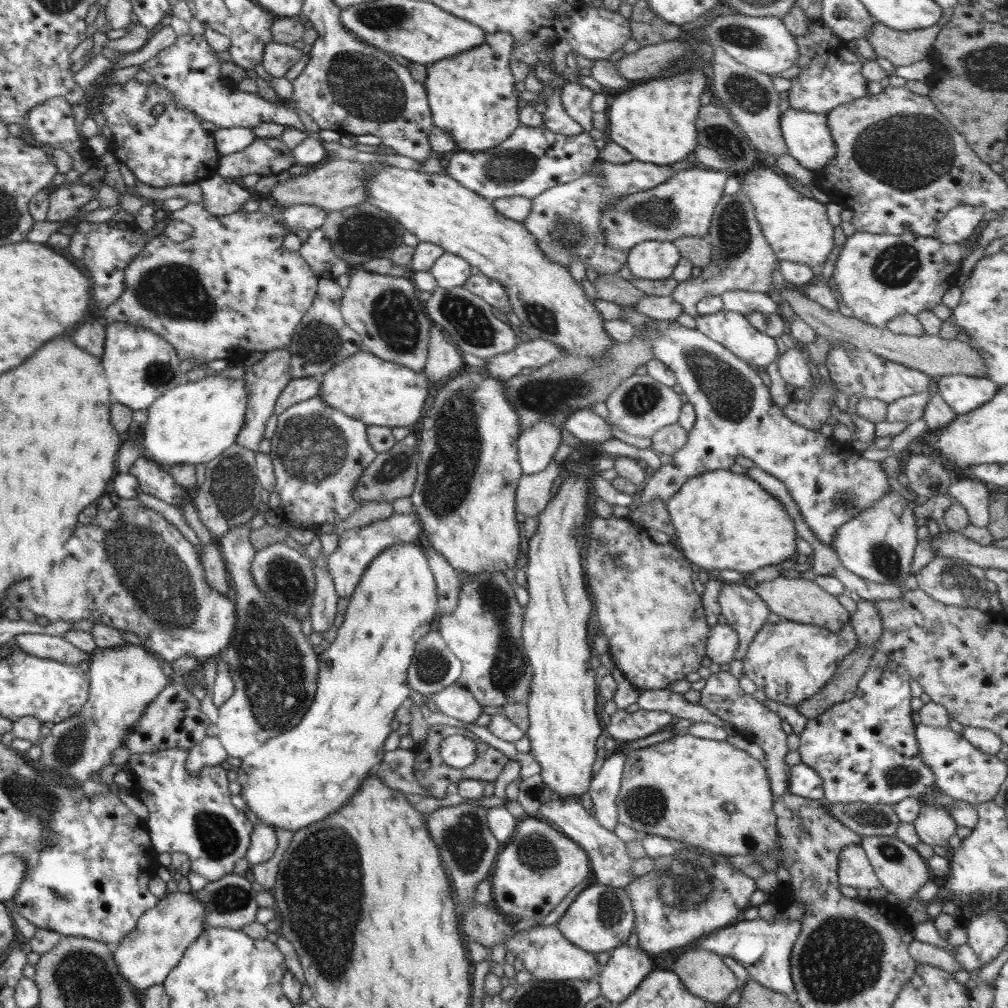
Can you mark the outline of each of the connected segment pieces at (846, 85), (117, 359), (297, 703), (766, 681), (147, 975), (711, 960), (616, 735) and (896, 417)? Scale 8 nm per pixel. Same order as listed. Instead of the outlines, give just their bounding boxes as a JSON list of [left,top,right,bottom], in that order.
[[787,19,868,115],[101,322,187,411],[215,524,320,758],[741,619,858,708],[113,892,206,990],[673,948,740,1007],[606,708,672,742],[886,389,935,424]]

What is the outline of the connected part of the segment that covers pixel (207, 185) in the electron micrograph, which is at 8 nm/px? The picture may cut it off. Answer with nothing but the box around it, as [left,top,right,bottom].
[196,172,253,216]

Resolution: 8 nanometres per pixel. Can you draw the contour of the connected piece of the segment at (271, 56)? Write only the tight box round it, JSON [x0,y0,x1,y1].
[260,43,303,77]

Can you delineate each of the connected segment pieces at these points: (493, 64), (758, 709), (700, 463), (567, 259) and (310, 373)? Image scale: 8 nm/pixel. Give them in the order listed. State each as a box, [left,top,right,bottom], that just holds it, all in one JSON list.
[[424,33,522,150],[699,671,792,796],[640,319,889,548],[521,159,676,275],[290,277,364,380]]

